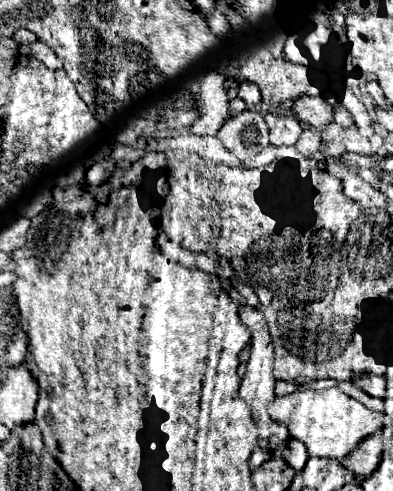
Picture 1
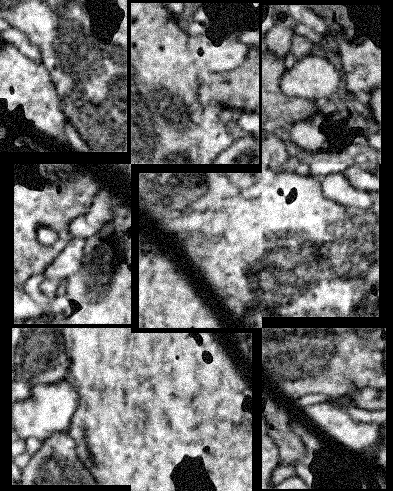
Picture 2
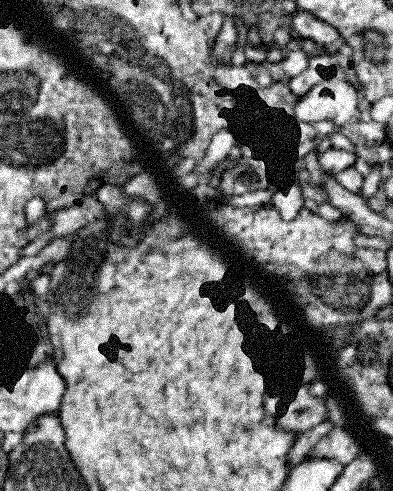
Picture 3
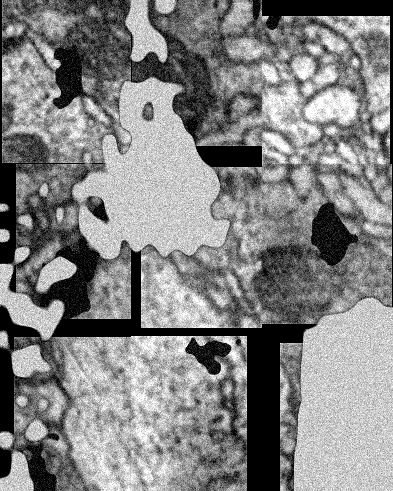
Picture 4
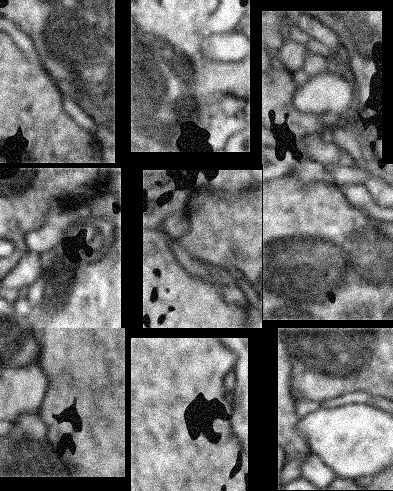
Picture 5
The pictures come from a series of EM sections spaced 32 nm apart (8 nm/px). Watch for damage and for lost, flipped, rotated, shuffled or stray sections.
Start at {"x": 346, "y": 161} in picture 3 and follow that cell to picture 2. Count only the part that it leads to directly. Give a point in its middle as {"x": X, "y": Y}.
{"x": 304, "y": 134}

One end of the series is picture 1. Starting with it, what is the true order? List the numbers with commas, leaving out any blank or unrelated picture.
1, 2, 5, 4, 3

